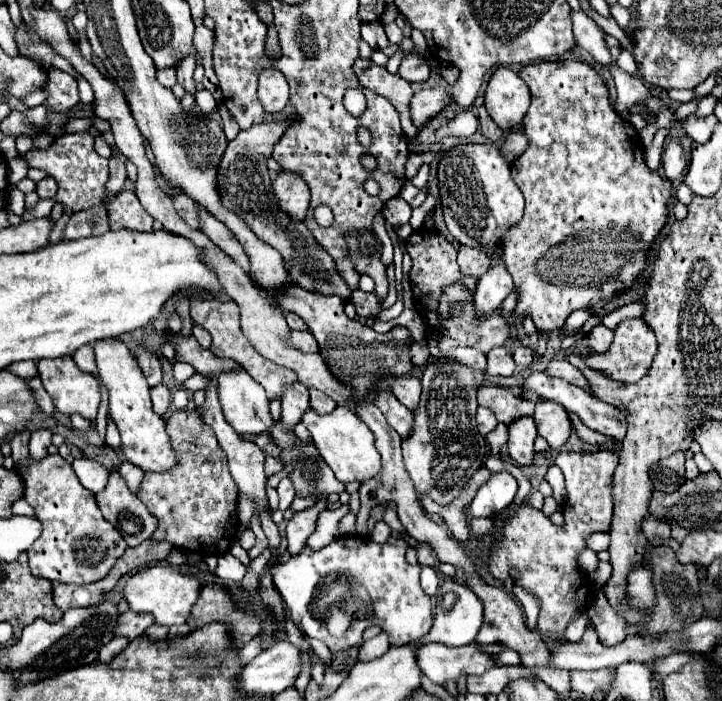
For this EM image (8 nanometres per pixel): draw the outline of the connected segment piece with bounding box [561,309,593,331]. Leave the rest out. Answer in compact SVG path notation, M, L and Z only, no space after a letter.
M583 309L583 311L573 311L561 331L577 331L577 329L581 329L591 315L593 315L593 311L587 311L587 309Z

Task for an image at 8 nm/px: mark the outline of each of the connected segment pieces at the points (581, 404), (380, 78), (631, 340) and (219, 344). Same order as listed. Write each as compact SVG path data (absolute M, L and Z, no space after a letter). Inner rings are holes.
M531 373L523 385L523 391L535 391L537 395L541 395L543 399L551 399L551 401L557 401L561 403L567 411L573 411L579 415L579 419L589 427L589 429L595 429L603 435L609 435L609 437L615 437L619 441L623 441L625 437L625 431L627 431L627 419L623 415L623 411L619 411L617 407L613 405L607 405L599 399L595 399L593 395L589 395L587 391L583 391L581 387L575 387L563 379L553 379L553 377L547 377L545 373Z
M369 63L369 67L359 75L359 83L365 89L371 89L373 93L389 99L395 109L401 113L401 125L407 137L415 137L417 131L409 119L409 101L413 97L413 87L399 75L391 75L385 67L377 67Z
M627 319L627 321L621 321L619 327L615 329L615 339L613 339L609 351L603 355L591 353L587 365L593 371L607 373L607 377L611 377L615 381L637 383L643 375L647 375L655 353L657 353L657 341L655 341L653 331L645 325L645 321L643 319Z
M191 297L191 319L193 323L201 325L203 329L207 329L213 337L213 343L209 347L209 351L213 351L215 355L219 357L229 357L229 359L235 359L255 381L261 383L261 387L265 389L269 401L273 399L279 399L283 395L283 387L287 383L295 383L297 381L297 375L283 367L277 365L277 363L271 363L269 359L263 359L255 347L251 347L251 343L245 339L245 335L241 333L241 327L239 327L239 307L235 301L217 301L217 299L201 299L201 297Z

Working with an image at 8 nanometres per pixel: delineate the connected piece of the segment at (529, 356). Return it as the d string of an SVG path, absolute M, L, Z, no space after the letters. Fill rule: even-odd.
M517 347L515 353L513 353L513 359L515 359L517 365L529 367L529 365L533 363L533 359L535 359L535 353L533 353L533 349L529 349L529 347Z

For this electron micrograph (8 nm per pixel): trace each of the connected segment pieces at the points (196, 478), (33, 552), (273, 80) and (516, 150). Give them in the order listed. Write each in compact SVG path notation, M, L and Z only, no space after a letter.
M197 409L175 411L167 419L167 433L179 455L179 465L165 473L145 473L137 493L159 523L151 539L167 541L181 551L223 555L235 543L235 533L239 529L239 489L227 469L227 457L223 455L215 433L203 423Z
M47 455L41 461L27 459L27 463L19 463L17 471L25 485L23 499L35 509L35 517L43 523L41 537L27 551L31 573L73 585L95 583L107 577L115 561L125 553L127 543L101 515L95 495L79 483L71 463L61 455Z
M267 69L259 77L259 101L269 113L279 113L289 101L289 87L281 71Z
M511 131L505 137L505 143L501 147L501 155L511 163L515 157L519 157L527 149L527 137L519 131Z

